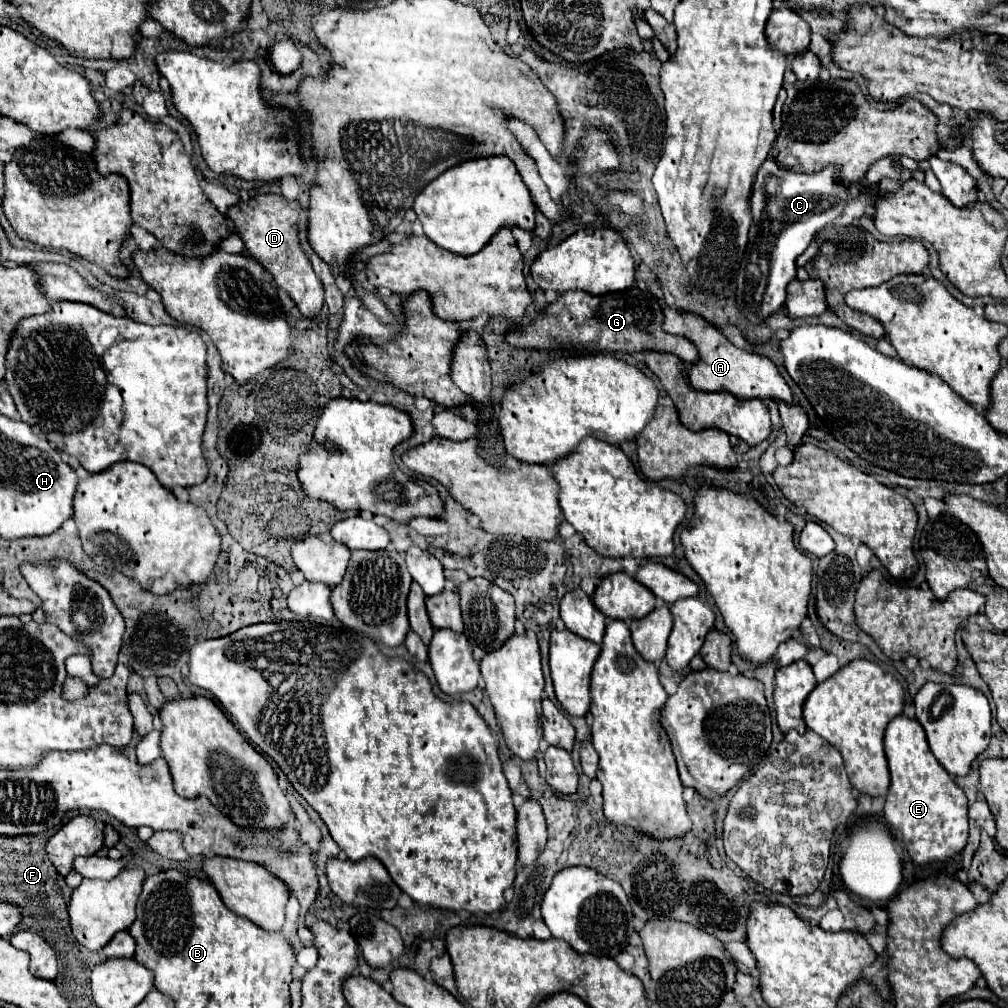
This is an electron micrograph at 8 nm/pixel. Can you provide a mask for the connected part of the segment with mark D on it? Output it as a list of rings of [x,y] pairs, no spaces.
[[[256,194],[248,202],[238,202],[228,208],[228,218],[234,224],[236,234],[242,238],[246,246],[246,254],[258,260],[278,284],[280,290],[286,290],[294,300],[296,308],[306,318],[314,318],[324,306],[324,290],[320,278],[314,274],[306,254],[300,248],[296,220],[300,214],[300,204],[294,200],[286,200],[278,194]]]

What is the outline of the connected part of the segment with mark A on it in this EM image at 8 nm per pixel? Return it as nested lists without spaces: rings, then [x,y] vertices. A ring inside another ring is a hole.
[[[668,306],[662,308],[664,314],[664,330],[670,334],[680,334],[688,338],[698,348],[698,360],[688,368],[690,386],[702,392],[732,392],[740,400],[750,398],[776,398],[784,402],[792,402],[792,390],[780,376],[778,368],[764,356],[746,352],[736,348],[726,336],[720,334],[716,326],[706,322],[702,316],[684,310],[672,310]]]

